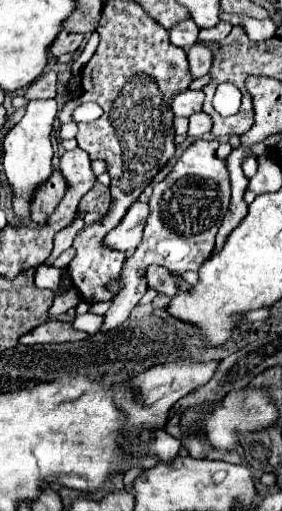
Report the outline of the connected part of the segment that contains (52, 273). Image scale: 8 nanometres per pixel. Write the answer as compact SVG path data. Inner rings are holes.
M40 265L36 269L34 282L36 286L43 286L45 289L57 289L58 295L65 294L68 290L62 290L60 286L62 270L56 267Z

